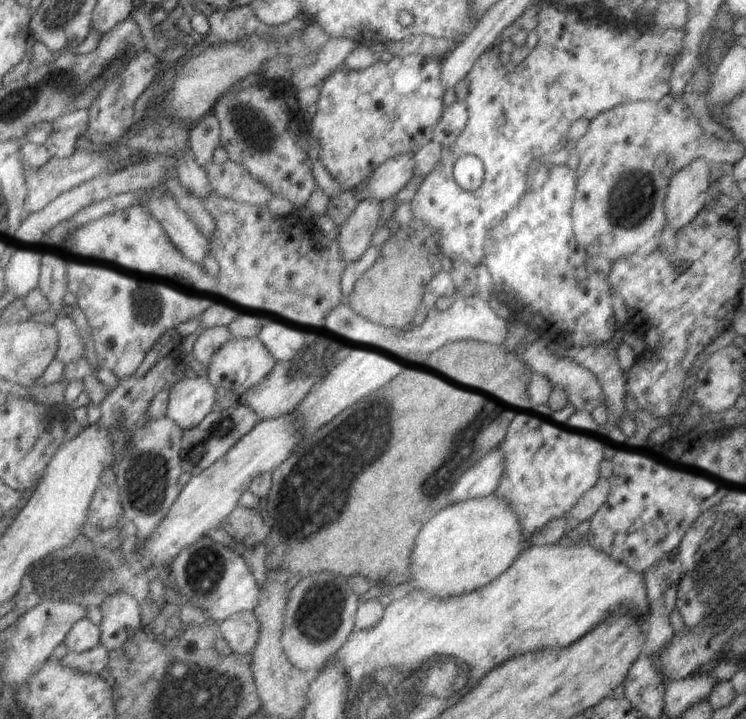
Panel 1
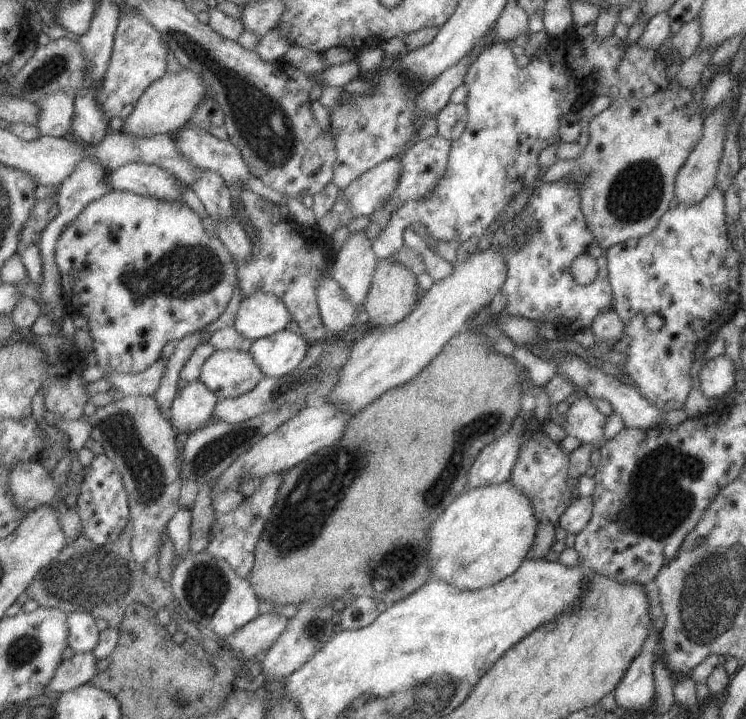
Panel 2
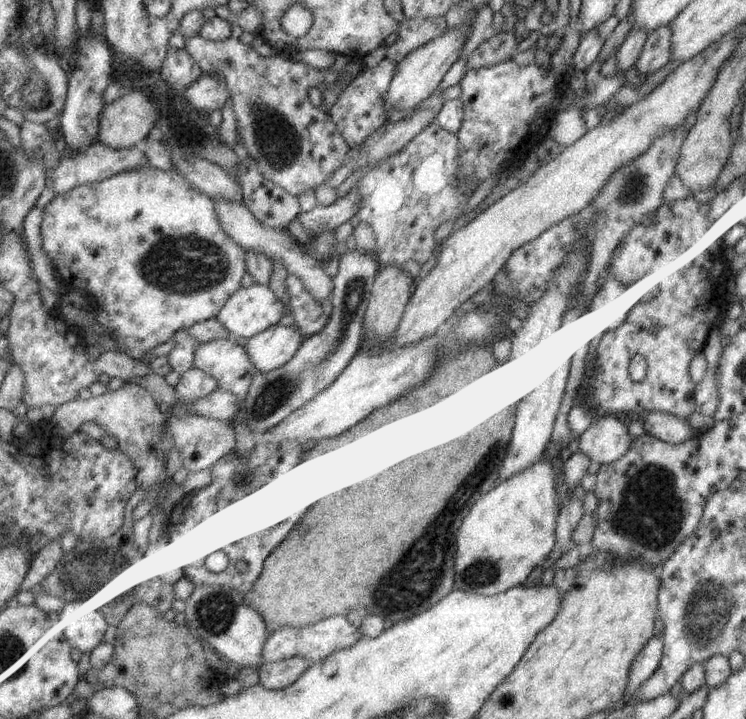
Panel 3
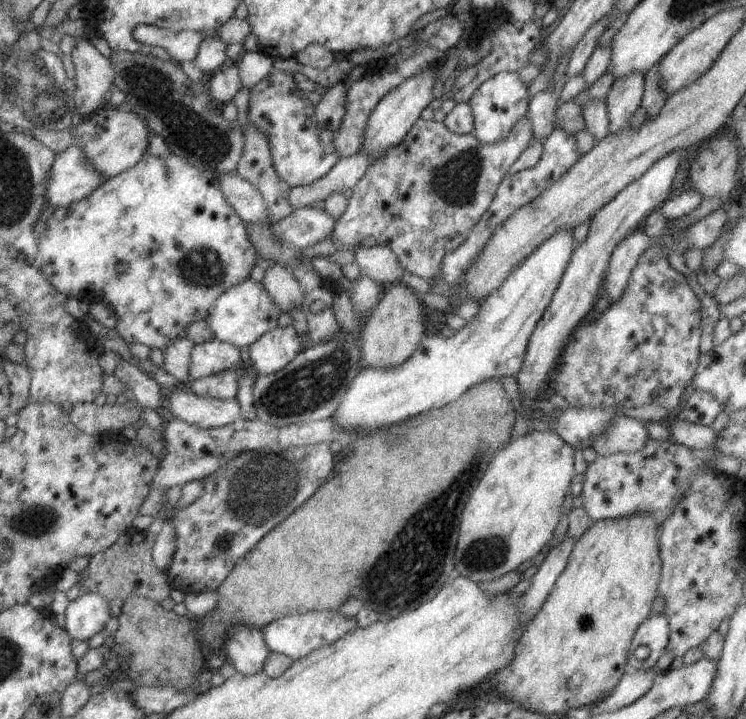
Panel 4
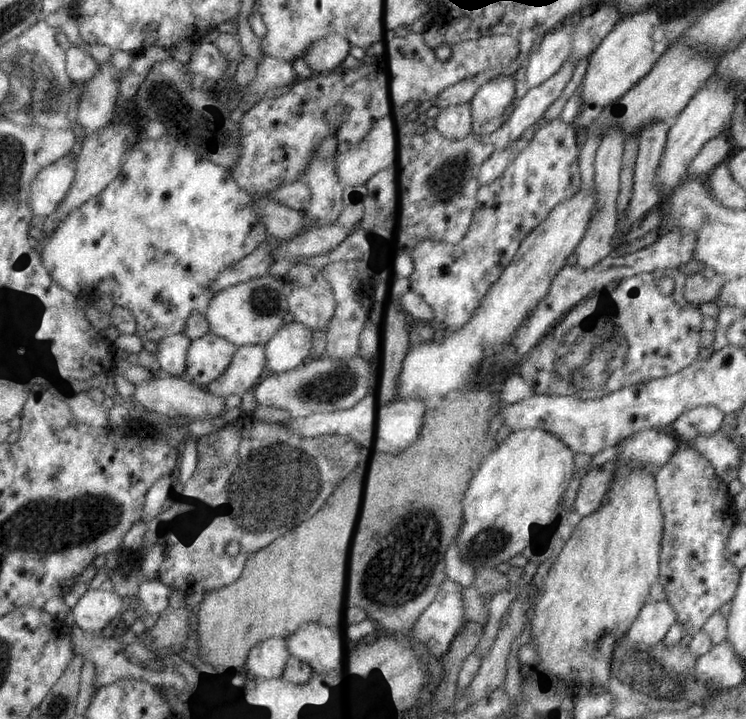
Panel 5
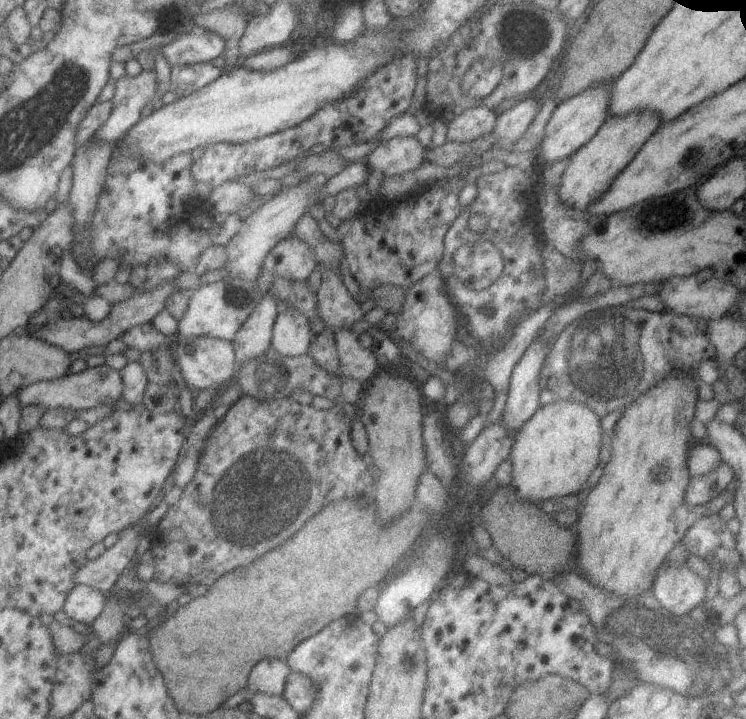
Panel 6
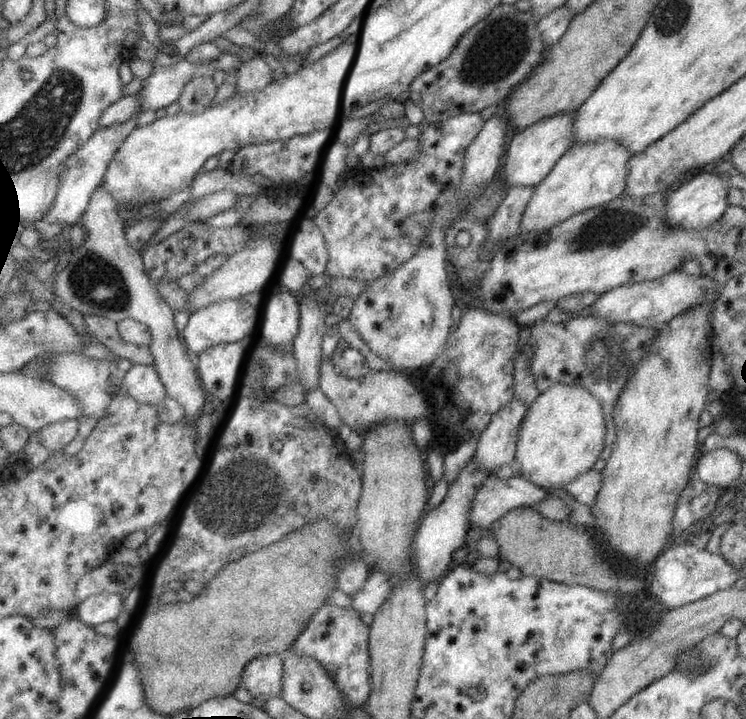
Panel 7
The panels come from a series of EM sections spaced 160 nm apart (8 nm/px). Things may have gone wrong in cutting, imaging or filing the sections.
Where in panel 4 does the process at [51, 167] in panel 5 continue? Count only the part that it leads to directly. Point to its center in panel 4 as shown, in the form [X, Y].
[71, 177]

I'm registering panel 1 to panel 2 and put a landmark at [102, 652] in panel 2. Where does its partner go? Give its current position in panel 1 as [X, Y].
[104, 647]

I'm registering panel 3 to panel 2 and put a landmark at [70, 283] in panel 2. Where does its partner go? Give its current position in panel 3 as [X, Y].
[61, 269]

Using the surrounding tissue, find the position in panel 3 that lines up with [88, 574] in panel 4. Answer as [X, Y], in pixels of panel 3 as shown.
[85, 569]

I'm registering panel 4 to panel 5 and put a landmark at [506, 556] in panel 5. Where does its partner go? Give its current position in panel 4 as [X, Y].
[515, 556]

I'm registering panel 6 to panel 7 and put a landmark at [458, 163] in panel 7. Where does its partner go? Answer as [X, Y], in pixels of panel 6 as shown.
[468, 167]

